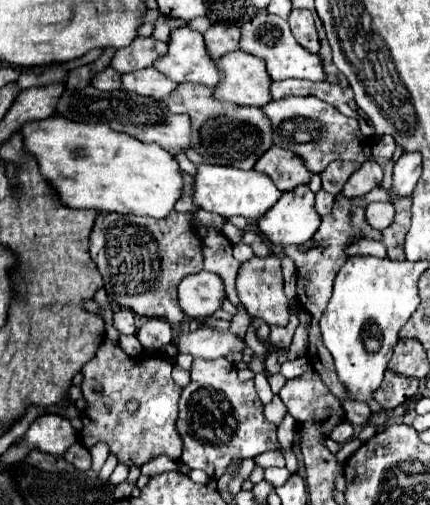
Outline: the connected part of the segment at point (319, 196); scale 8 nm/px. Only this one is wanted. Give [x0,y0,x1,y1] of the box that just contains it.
[314,189,334,215]

